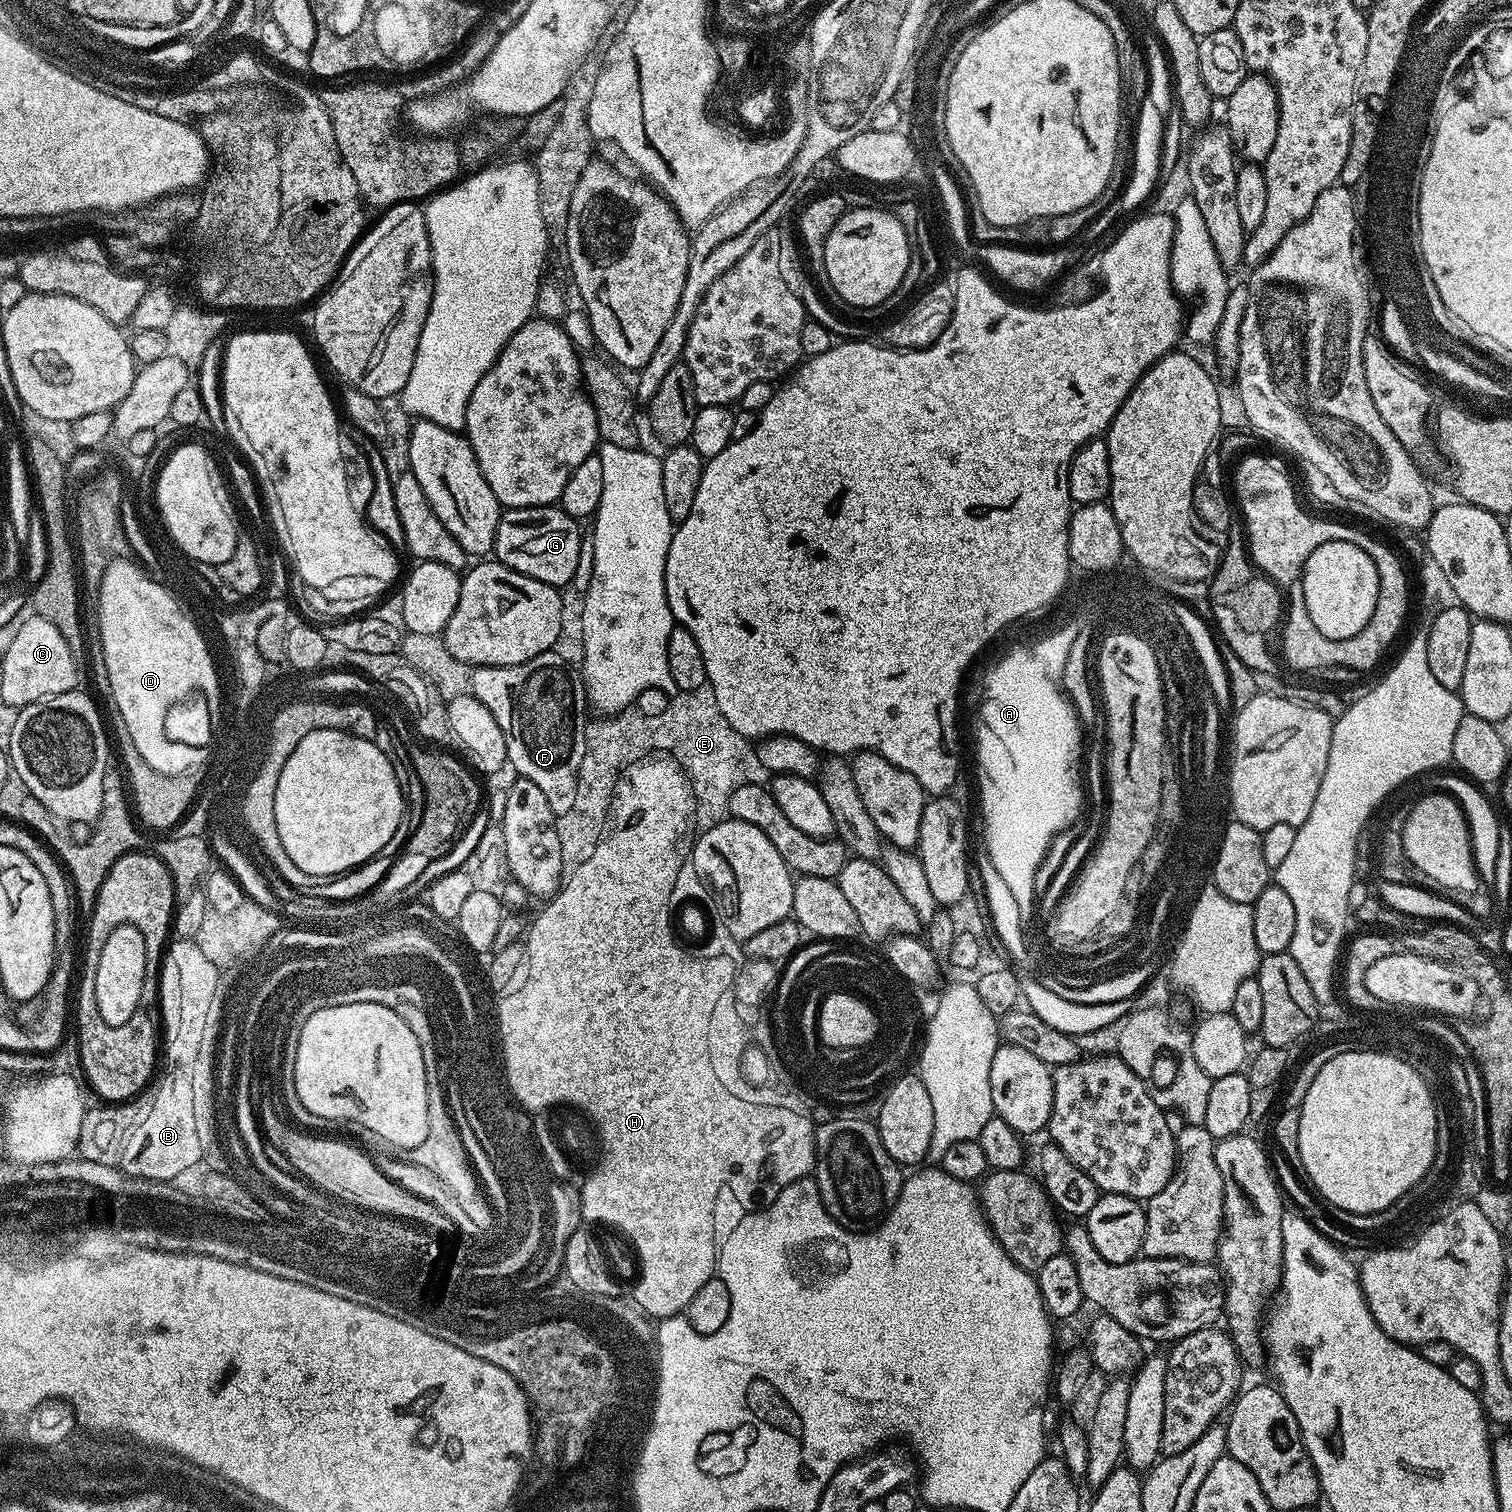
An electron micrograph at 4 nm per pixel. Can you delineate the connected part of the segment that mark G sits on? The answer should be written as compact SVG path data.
M559 506L501 511L494 545L495 559L518 574L538 578L538 582L565 586L580 568L580 528L578 521Z

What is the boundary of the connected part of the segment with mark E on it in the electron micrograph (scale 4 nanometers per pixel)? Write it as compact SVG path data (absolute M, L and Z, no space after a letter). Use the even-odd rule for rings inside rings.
M705 686L677 697L669 703L662 716L643 716L635 710L625 710L607 718L596 718L600 720L589 719L585 723L586 754L580 756L582 766L578 774L576 806L556 818L558 842L565 865L586 862L592 844L599 836L605 805L612 803L612 795L616 793L618 778L626 766L638 762L638 758L647 756L649 752L668 752L684 767L694 794L699 795L699 823L709 828L720 823L725 800L738 790L738 786L764 784L769 779L766 766L758 762L753 741L738 734L738 730L726 722L722 710L718 710L712 688Z

